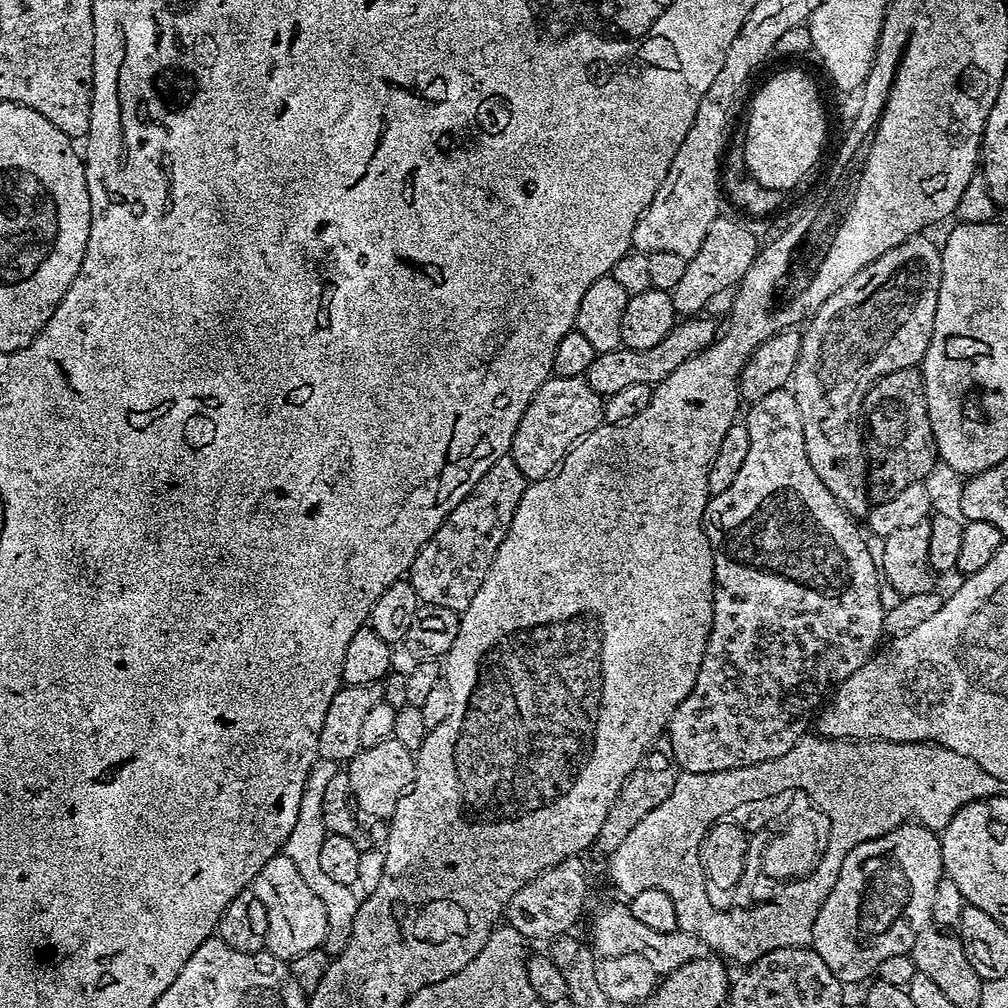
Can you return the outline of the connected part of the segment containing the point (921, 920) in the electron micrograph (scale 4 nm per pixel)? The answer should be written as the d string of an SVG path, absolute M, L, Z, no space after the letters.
M909 822L854 846L838 870L838 882L834 882L834 890L826 894L826 902L822 902L814 918L810 947L818 954L818 958L822 958L822 962L826 962L826 966L830 966L830 974L834 974L841 984L851 986L859 980L867 981L876 968L886 962L886 958L894 958L894 954L911 953L914 938L932 924L934 894L943 876L940 837L921 824Z

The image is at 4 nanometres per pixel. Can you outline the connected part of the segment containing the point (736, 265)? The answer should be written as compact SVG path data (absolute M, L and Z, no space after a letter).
M727 214L716 216L706 238L702 238L702 246L698 246L698 254L688 257L688 265L678 286L671 290L677 317L687 318L703 313L706 302L710 302L710 298L716 292L736 288L746 270L750 270L750 266L756 261L758 237L747 223L743 224L745 223L743 219L732 216Z

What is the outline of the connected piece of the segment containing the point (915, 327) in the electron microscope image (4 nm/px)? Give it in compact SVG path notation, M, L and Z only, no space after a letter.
M917 234L904 240L894 250L886 250L882 258L870 262L846 286L834 290L816 312L811 313L801 338L797 365L794 366L790 391L798 402L798 414L802 414L802 438L806 442L806 458L814 466L814 474L822 478L822 486L834 494L848 515L867 517L868 453L866 436L862 431L861 412L864 395L875 380L903 368L915 368L921 363L930 346L934 330L934 314L938 310L938 286L940 285L940 248L928 237Z

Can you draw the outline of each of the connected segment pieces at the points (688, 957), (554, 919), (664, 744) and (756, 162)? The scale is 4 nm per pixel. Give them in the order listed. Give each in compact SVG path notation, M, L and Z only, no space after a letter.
M627 903L604 904L592 916L591 951L597 957L611 957L624 954L640 954L650 962L657 974L667 974L678 970L678 966L686 966L686 962L697 960L705 955L706 949L702 941L679 930L663 932L650 930L643 922L638 922L628 909Z
M571 856L527 880L522 890L510 898L506 909L507 927L518 930L528 942L548 942L555 936L571 933L588 900L588 876L584 873L582 861L580 856Z
M667 738L653 740L648 745L648 751L642 754L638 766L629 774L626 782L622 782L618 794L612 799L612 805L606 814L606 822L602 822L602 830L598 830L596 835L595 851L610 854L618 850L618 846L626 842L630 830L634 830L634 826L638 826L638 822L642 822L642 818L646 818L646 814L654 810L654 806L662 806L662 802L670 798L674 782L678 782L680 773L680 767L676 765L674 758L674 746L670 746Z
M784 68L781 72L776 72L756 93L751 93L750 103L746 108L746 120L748 116L748 125L742 128L744 134L744 161L750 170L750 174L758 182L762 182L762 186L770 186L770 190L778 190L779 192L791 193L791 188L796 188L808 176L808 171L815 166L820 160L820 155L824 152L824 143L828 140L828 116L824 113L824 100L820 97L820 88L803 72L800 68Z

